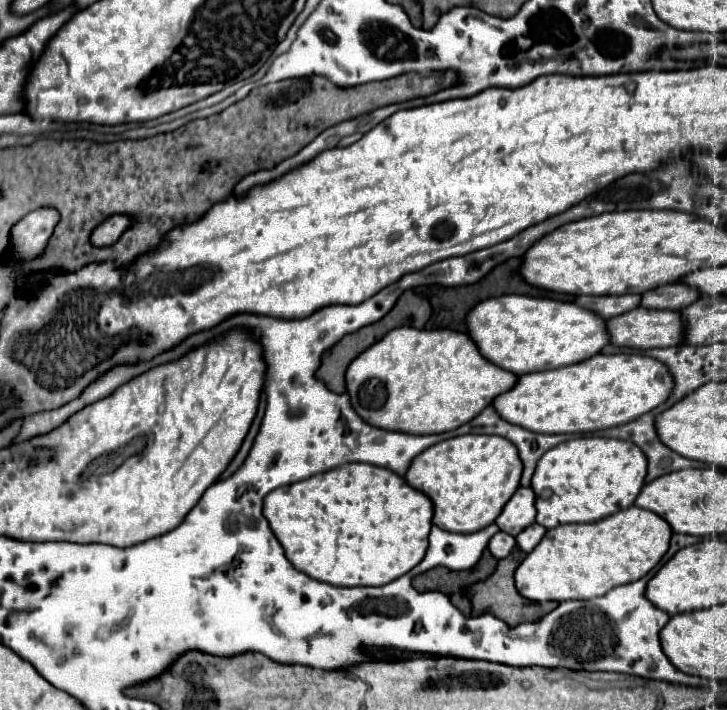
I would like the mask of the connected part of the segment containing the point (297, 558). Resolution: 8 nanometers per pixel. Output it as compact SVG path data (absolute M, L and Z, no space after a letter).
M345 464L265 496L263 516L285 550L287 560L307 576L337 586L385 586L417 566L427 550L433 506L405 478L373 464Z

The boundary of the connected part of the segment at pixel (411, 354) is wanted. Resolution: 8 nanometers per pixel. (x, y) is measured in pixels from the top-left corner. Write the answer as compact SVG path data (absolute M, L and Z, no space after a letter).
M409 326L387 332L379 342L361 352L347 368L347 394L353 410L367 422L383 430L407 432L407 434L443 434L459 428L475 418L495 396L513 388L515 374L481 358L473 340L455 330L417 330Z

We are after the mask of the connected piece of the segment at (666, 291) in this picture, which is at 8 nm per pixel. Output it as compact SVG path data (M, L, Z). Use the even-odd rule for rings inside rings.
M675 282L669 286L659 286L641 294L643 308L657 308L657 310L681 310L693 304L699 298L699 292L685 286L683 282Z

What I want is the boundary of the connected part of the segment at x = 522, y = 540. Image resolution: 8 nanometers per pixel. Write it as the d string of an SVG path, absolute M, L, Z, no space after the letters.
M533 524L533 526L529 526L529 528L525 528L515 540L517 540L517 546L523 550L523 552L531 552L539 542L541 542L541 538L543 538L543 534L545 534L545 528L543 526L539 526L539 524Z

